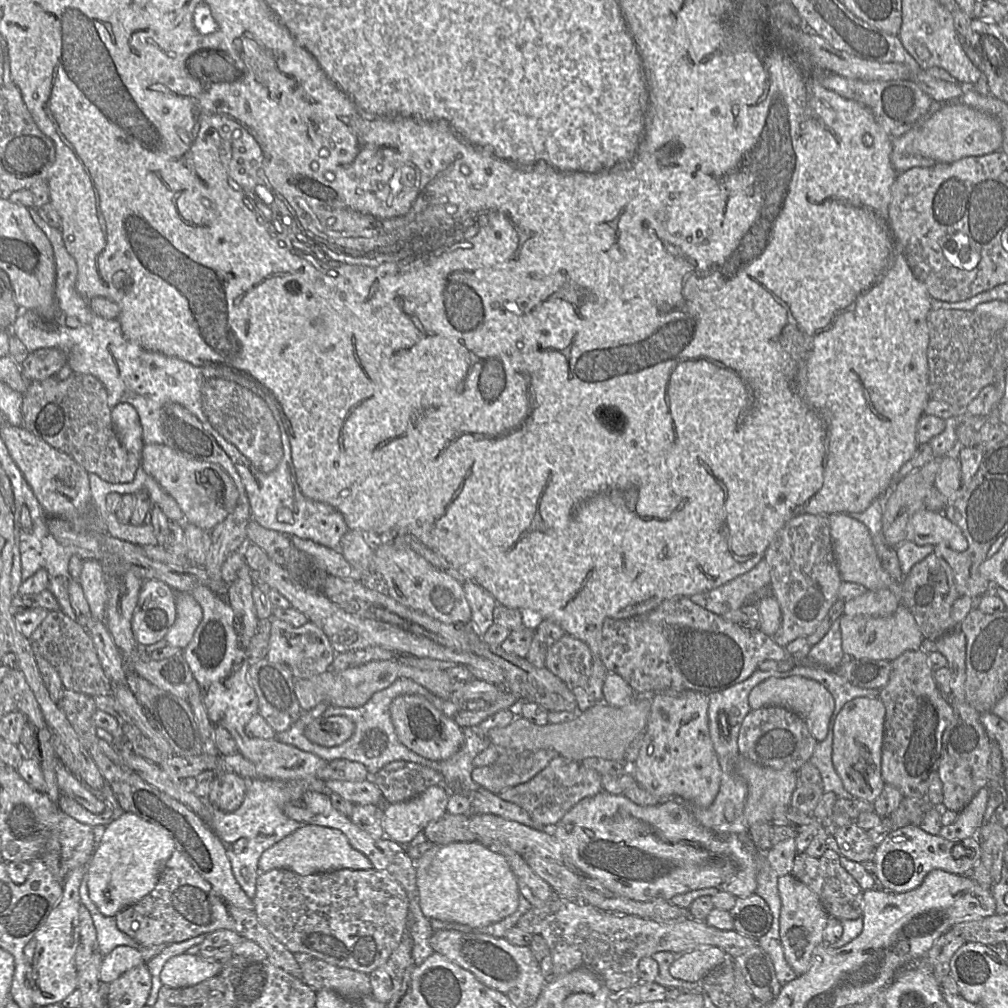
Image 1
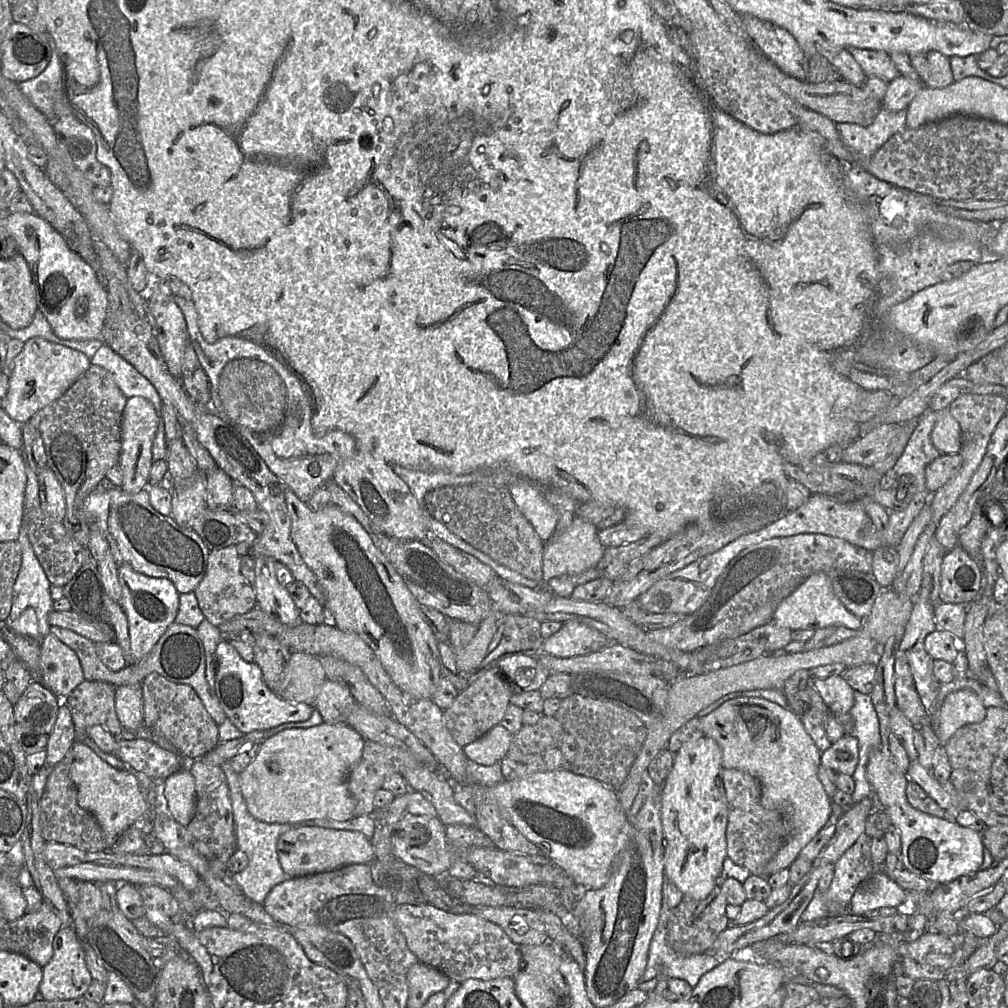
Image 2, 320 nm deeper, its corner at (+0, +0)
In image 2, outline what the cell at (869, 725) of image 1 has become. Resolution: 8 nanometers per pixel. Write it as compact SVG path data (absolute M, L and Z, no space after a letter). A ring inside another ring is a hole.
M881 746L871 753L866 775L872 795L901 834L900 854L906 870L942 885L981 868L985 847L983 833L913 808L906 797L909 778L896 767L887 749Z

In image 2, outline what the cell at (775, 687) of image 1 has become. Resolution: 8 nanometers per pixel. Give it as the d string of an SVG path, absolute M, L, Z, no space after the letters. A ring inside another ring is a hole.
M841 675L811 679L810 686L819 693L833 714L849 713L854 705L855 691Z

